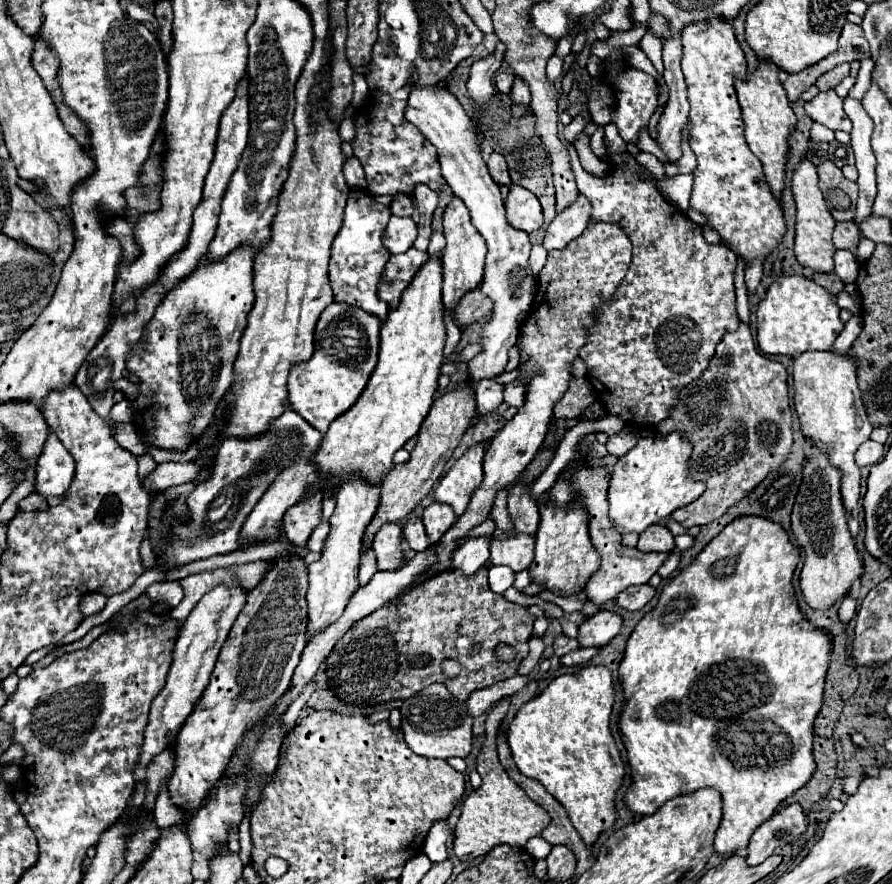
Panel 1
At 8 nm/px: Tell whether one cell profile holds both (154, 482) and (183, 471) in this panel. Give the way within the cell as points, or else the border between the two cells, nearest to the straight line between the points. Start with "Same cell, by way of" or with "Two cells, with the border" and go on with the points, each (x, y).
Same cell, by way of (169, 475)

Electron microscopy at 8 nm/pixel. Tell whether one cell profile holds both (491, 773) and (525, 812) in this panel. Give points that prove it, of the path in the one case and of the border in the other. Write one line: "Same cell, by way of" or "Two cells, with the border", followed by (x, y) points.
Same cell, by way of (498, 800)

